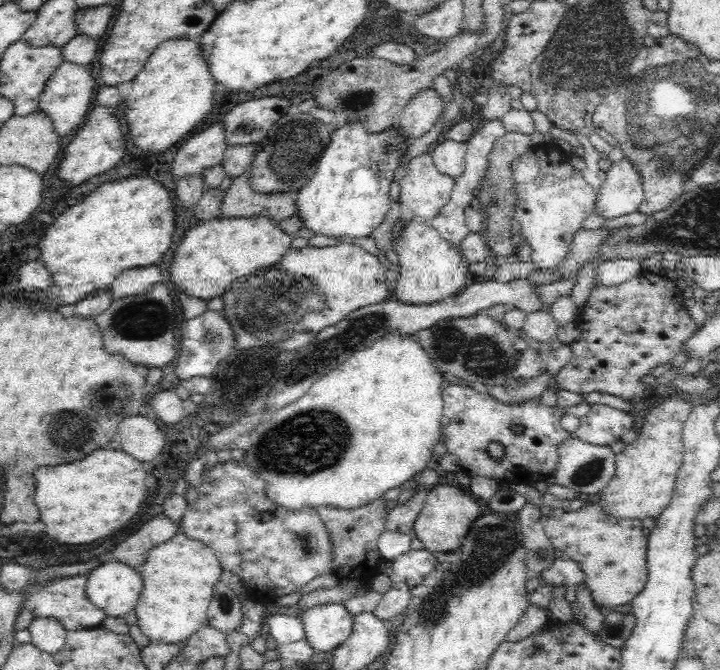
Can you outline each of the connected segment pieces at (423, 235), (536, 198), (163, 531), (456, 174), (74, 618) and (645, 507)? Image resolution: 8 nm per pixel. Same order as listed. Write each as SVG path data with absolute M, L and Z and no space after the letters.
M414 215L410 220L404 221L401 231L391 244L391 249L398 256L395 267L398 276L392 290L392 297L398 301L420 304L442 300L454 296L473 281L459 249L440 236L429 224L429 219Z
M545 144L533 146L526 152L520 153L509 164L509 175L512 177L512 191L514 191L514 202L509 216L511 224L520 224L521 235L526 244L530 246L531 260L540 269L553 270L555 266L564 260L564 255L572 242L574 235L582 228L582 222L587 216L592 216L595 211L595 192L588 185L582 171L570 165L571 154L566 146Z
M160 511L152 520L146 522L128 540L118 544L114 558L133 568L146 562L150 550L159 544L170 541L179 532L179 523L173 522L166 513Z
M445 139L435 144L430 155L436 168L441 172L458 179L465 171L466 166L466 143Z
M83 575L72 576L72 578L62 578L54 580L46 587L31 587L27 595L25 608L32 612L35 617L53 618L60 621L67 631L84 629L95 629L100 627L108 616L104 609L96 607L87 594L87 577Z
M667 398L653 407L642 420L638 438L626 444L616 455L616 476L600 492L602 509L612 517L657 519L669 503L676 486L684 447L683 426L688 413L694 408L687 399Z

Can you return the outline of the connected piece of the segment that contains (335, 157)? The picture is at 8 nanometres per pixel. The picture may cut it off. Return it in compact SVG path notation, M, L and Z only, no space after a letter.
M350 120L329 134L326 148L317 160L316 172L297 194L296 206L304 226L314 232L334 237L363 237L368 236L386 218L390 210L390 185L393 182L396 168L402 164L410 150L413 138L404 135L403 129L393 125L380 132L370 132L365 120Z

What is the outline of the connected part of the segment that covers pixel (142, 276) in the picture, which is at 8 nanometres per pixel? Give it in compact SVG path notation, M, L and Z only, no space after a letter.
M151 264L123 270L109 288L112 289L114 298L117 299L144 292L149 286L162 282L162 280L164 280L164 274L160 266Z

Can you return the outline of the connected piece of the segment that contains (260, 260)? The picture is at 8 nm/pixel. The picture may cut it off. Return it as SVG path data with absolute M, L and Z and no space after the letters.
M254 215L249 217L217 217L216 219L199 221L195 227L187 230L180 240L180 245L174 252L174 262L170 271L171 282L176 284L181 292L210 300L214 296L224 294L234 279L253 274L257 268L278 264L288 252L292 244L291 234L284 232L280 221L270 215Z

